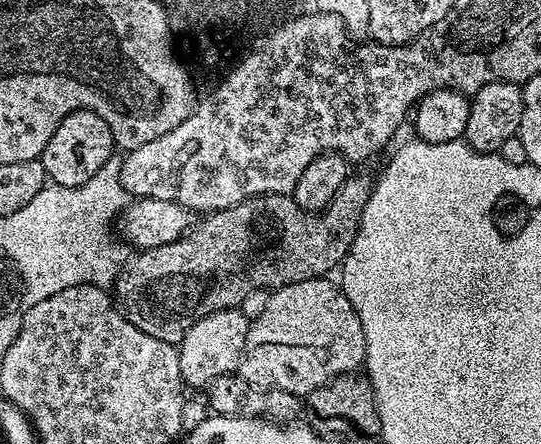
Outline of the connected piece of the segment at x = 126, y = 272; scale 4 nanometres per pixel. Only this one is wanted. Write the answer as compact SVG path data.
M355 174L345 178L336 199L323 212L302 210L295 197L286 194L256 194L225 210L211 211L205 222L197 221L194 228L181 238L149 250L140 250L133 258L131 255L116 275L115 305L124 318L130 320L134 328L146 332L146 336L178 344L205 314L238 308L250 292L281 290L283 286L331 275L331 270L335 266L337 269L352 250L356 234L360 231L360 219L374 188L374 178L370 175Z

